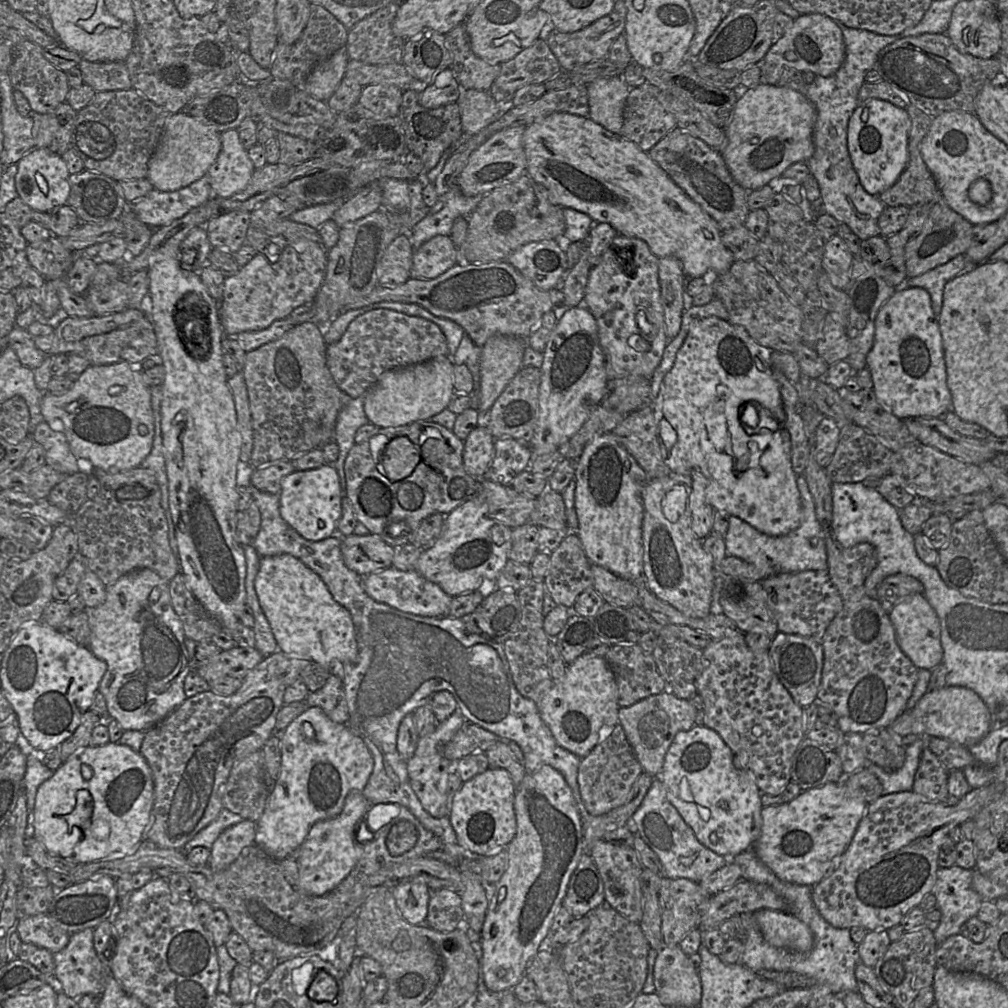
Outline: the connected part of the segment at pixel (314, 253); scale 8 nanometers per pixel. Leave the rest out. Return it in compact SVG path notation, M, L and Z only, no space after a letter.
M296 240L279 255L257 253L235 275L226 277L223 297L218 303L225 334L235 337L241 332L265 329L272 322L287 318L298 306L314 302L326 275L327 251L322 243Z

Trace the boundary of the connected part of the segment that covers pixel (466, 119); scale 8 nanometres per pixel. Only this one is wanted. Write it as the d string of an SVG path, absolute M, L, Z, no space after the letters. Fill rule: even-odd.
M462 90L457 104L460 108L462 132L466 135L479 133L503 113L503 106L488 91Z

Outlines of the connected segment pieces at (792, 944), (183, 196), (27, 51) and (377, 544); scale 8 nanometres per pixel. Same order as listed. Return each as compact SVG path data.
M767 908L753 913L764 939L770 945L800 952L812 949L812 931L797 917Z
M206 173L192 184L175 191L153 189L130 203L129 208L140 221L156 229L170 225L212 196L210 178Z
M24 40L12 51L12 63L8 74L13 89L23 93L28 100L32 111L36 114L45 114L56 109L66 102L69 92L66 73L52 65L42 54L43 48L29 40Z
M374 534L341 537L345 565L361 577L392 567L395 549Z

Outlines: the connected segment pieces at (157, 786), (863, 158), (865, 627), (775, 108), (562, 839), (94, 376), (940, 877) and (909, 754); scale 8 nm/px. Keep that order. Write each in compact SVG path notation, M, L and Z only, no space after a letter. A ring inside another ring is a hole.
M277 650L247 673L234 694L222 696L209 690L186 698L166 718L145 732L139 752L151 768L154 782L154 802L146 840L161 848L182 850L188 841L218 816L223 809L223 786L232 768L245 756L261 751L266 741L274 735L277 715L284 704L285 690L300 679L301 671L309 663L313 662Z
M881 99L860 103L851 115L847 128L847 148L859 181L873 196L893 186L909 160L908 138L911 119L906 109Z
M867 595L857 602L846 602L822 638L823 668L817 699L834 710L842 734L887 728L906 709L917 681L918 668L897 644L887 608Z
M760 83L757 86L748 88L745 94L736 102L732 120L728 124L728 126L724 129L725 140L721 155L725 160L725 163L734 180L744 189L746 189L748 192L753 190L758 190L767 184L772 187L777 185L777 183L783 180L780 176L788 167L790 167L792 164L797 162L806 162L814 154L815 146L813 142L813 130L814 130L815 121L816 121L816 108L814 104L805 95L793 90L792 88L781 87L778 85L770 85L765 83Z
M550 765L525 775L516 787L514 812L516 834L507 845L508 865L494 885L480 932L480 969L486 987L492 992L513 990L526 974L532 958L546 946L553 919L562 906L569 880L585 849L582 820L572 790L562 774Z
M124 360L108 365L90 364L64 394L44 393L41 401L44 421L48 424L51 420L60 419L72 453L76 458L90 461L96 470L119 472L139 467L152 450L154 436L150 387L144 382L142 372L137 365Z
M956 864L937 870L937 880L931 892L941 912L940 923L933 931L937 944L960 933L961 926L977 915L983 899L972 887L973 872L973 869Z
M919 736L912 744L905 747L905 760L903 765L895 770L895 771L887 771L880 766L877 766L873 763L867 763L866 766L868 770L875 774L879 779L880 783L883 787L883 795L902 792L902 791L910 791L912 790L915 773L919 766L919 761L923 750L927 747L926 741L927 737L935 737L935 736Z

